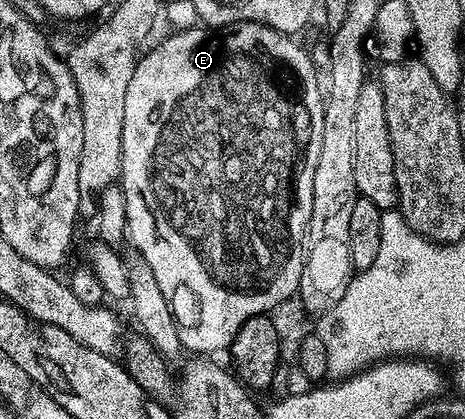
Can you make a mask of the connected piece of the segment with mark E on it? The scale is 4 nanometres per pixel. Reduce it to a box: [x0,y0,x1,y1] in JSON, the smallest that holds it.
[121,20,313,354]

